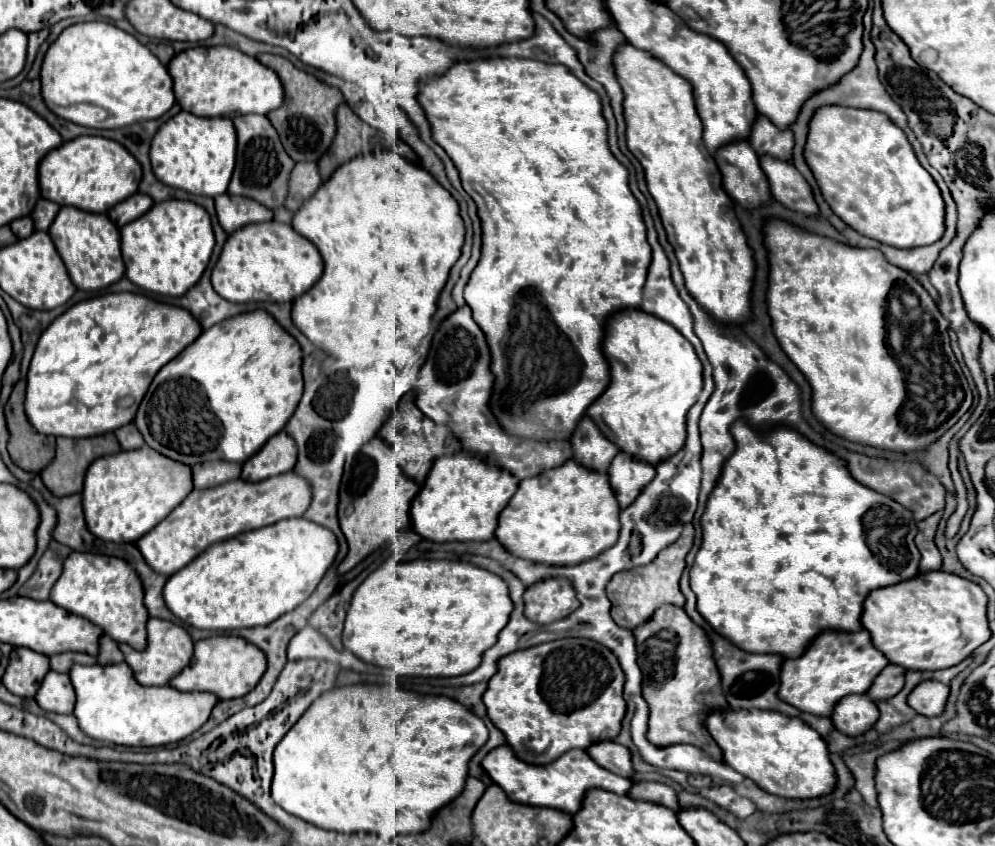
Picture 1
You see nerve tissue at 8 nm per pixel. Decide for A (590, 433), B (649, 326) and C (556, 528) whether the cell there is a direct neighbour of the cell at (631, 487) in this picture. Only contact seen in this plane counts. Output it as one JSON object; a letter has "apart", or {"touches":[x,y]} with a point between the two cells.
{"A":{"touches":[610,462]},"B":{"touches":[636,459]},"C":{"touches":[613,492]}}

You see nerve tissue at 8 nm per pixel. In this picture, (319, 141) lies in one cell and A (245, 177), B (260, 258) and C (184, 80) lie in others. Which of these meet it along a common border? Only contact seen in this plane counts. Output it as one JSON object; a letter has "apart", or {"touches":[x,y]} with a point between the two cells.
{"A":{"touches":[280,139]},"B":"apart","C":{"touches":[280,81]}}

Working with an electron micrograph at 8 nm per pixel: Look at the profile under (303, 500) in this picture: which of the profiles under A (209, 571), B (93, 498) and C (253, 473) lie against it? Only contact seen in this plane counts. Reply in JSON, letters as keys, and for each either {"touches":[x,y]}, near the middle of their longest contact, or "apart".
{"A":{"touches":[233,537]},"B":{"touches":[164,518]},"C":{"touches":[265,479]}}

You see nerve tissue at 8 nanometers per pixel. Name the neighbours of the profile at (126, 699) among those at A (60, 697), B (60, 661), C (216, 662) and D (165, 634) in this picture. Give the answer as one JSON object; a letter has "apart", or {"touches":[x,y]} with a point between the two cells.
{"A":{"touches":[73,690]},"B":{"touches":[81,664]},"C":{"touches":[194,690]},"D":{"touches":[137,681]}}

